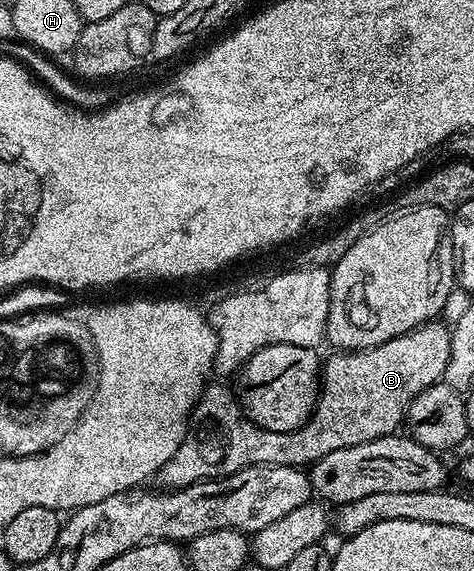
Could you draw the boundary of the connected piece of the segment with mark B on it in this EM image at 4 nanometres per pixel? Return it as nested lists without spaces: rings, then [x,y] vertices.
[[[430,321],[423,324],[421,327],[417,327],[413,331],[403,333],[399,337],[395,337],[391,341],[383,341],[383,345],[375,345],[374,347],[368,347],[362,351],[341,351],[340,353],[333,353],[329,360],[324,360],[323,374],[319,379],[319,390],[317,392],[317,404],[313,406],[313,413],[310,415],[308,421],[303,424],[299,429],[294,431],[288,431],[287,433],[275,433],[271,429],[263,429],[258,423],[252,423],[246,415],[241,414],[241,405],[237,401],[237,396],[232,390],[229,391],[225,387],[220,387],[219,384],[210,382],[206,386],[205,390],[201,393],[201,398],[197,401],[197,406],[193,408],[191,415],[194,420],[205,419],[201,424],[194,426],[186,435],[185,440],[179,445],[179,449],[175,449],[175,453],[169,461],[161,466],[159,472],[159,480],[161,479],[160,486],[165,489],[176,489],[179,487],[189,487],[193,483],[204,483],[206,481],[212,481],[215,479],[225,479],[229,475],[239,473],[243,469],[248,467],[264,467],[266,465],[270,467],[295,467],[298,469],[305,469],[316,462],[321,457],[327,457],[327,454],[333,453],[338,449],[350,448],[352,445],[366,444],[367,441],[377,440],[379,437],[392,435],[400,427],[399,423],[404,424],[406,422],[406,411],[409,408],[412,399],[423,393],[425,389],[434,383],[438,382],[444,376],[445,373],[445,358],[449,355],[449,336],[451,334],[448,326],[444,327],[441,321]]]

